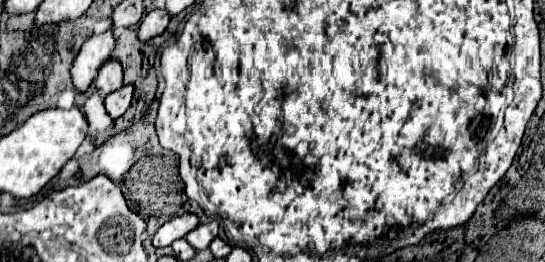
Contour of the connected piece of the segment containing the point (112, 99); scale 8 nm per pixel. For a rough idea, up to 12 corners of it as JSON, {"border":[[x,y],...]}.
{"border":[[127,84],[105,98],[113,120],[131,106],[135,86]]}

